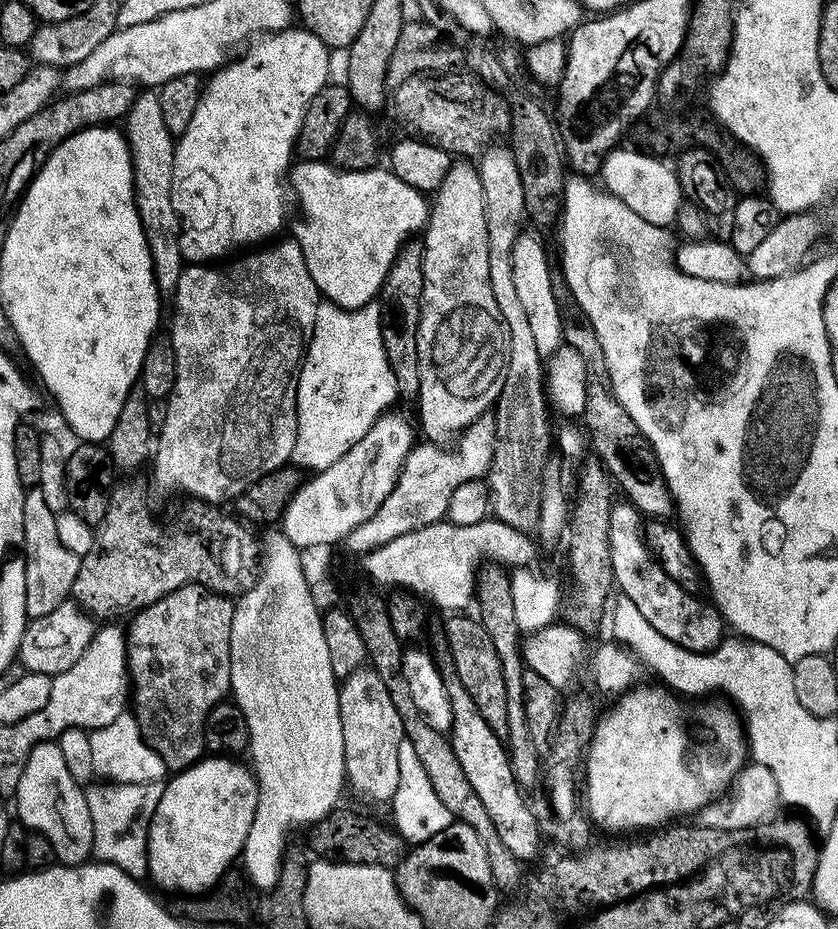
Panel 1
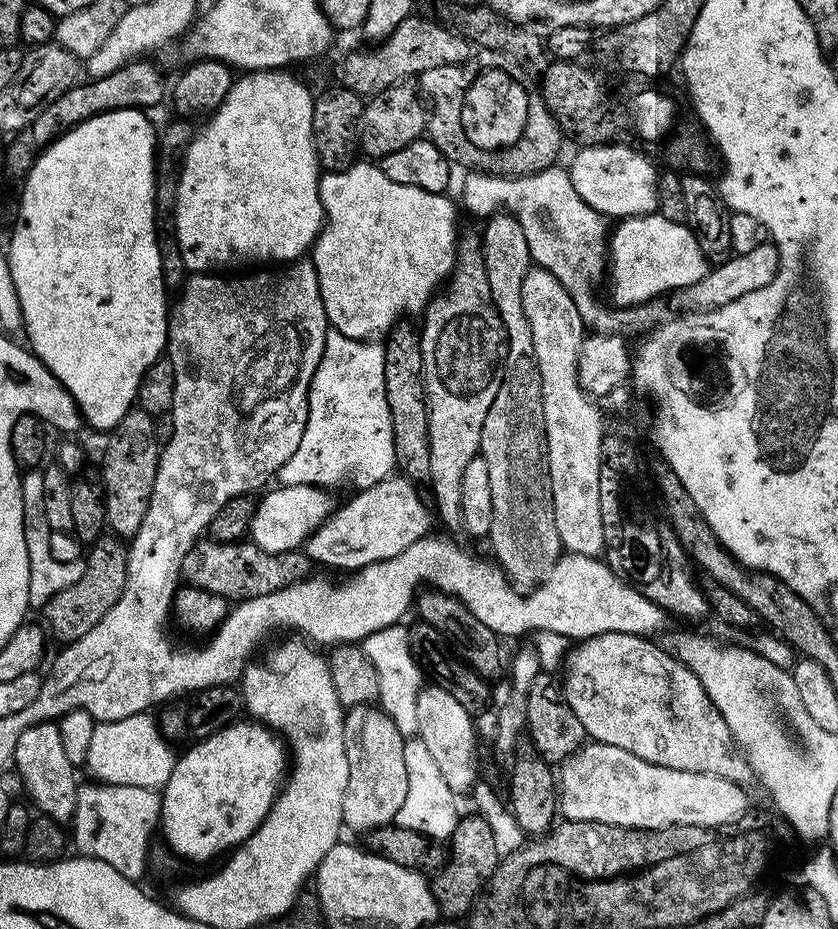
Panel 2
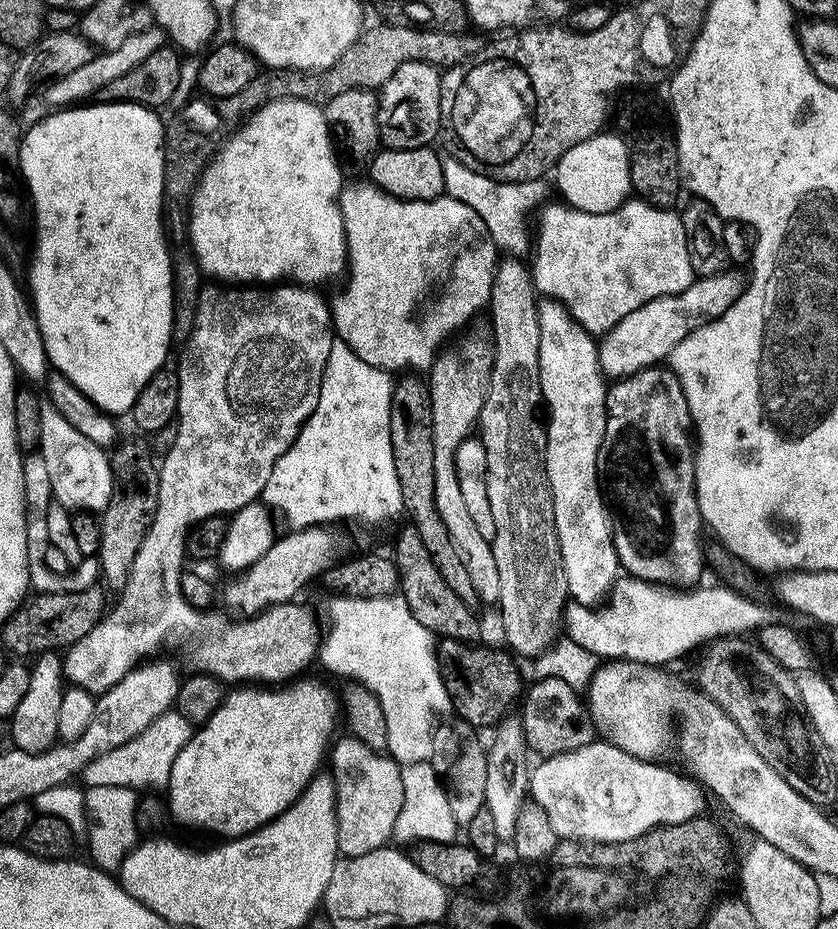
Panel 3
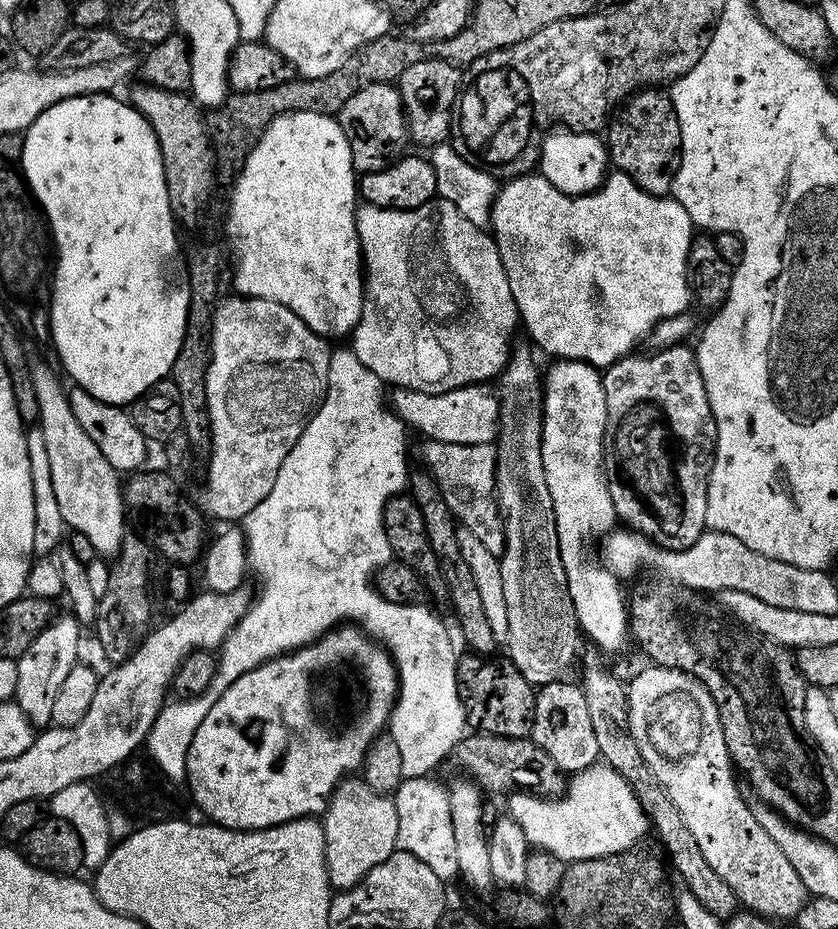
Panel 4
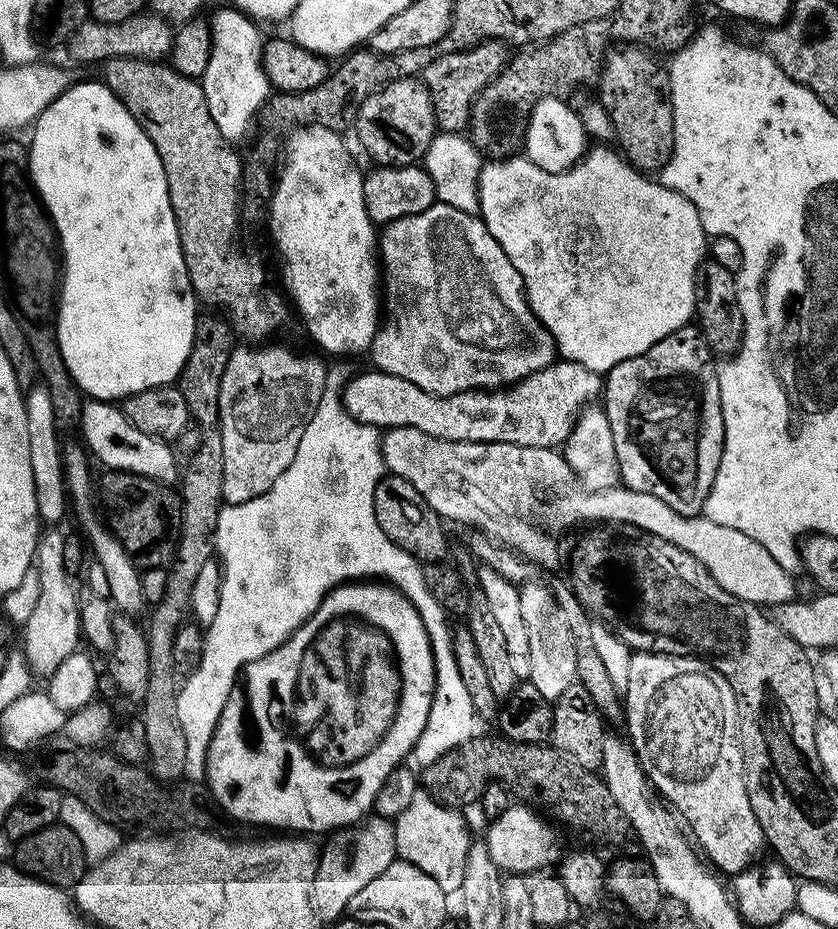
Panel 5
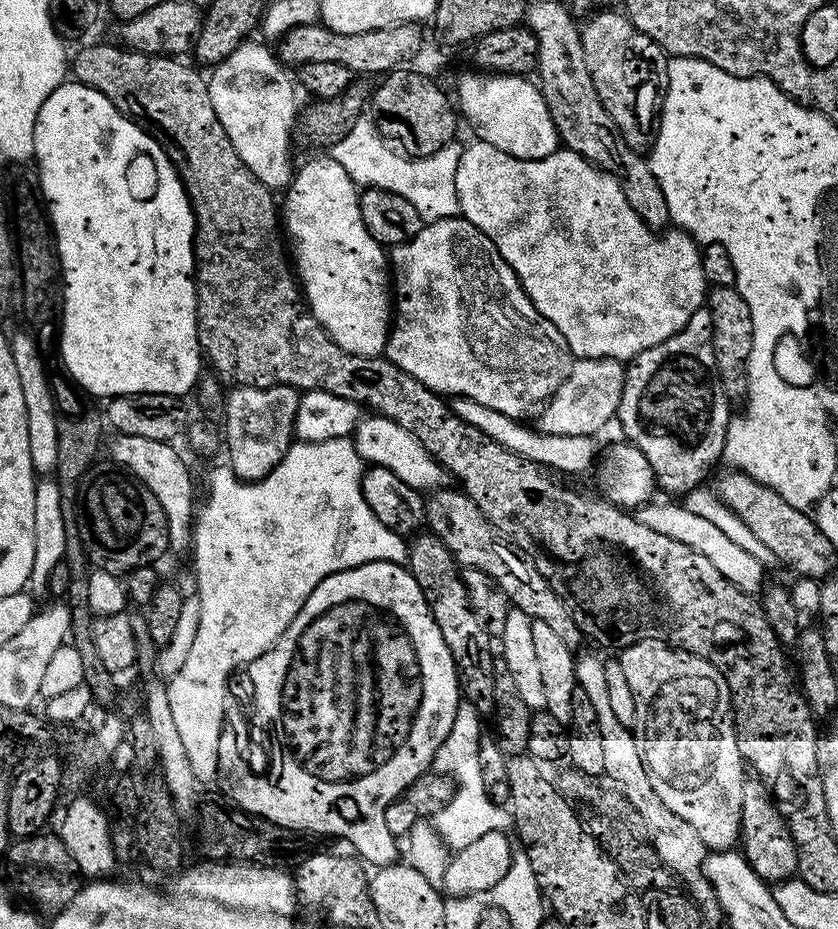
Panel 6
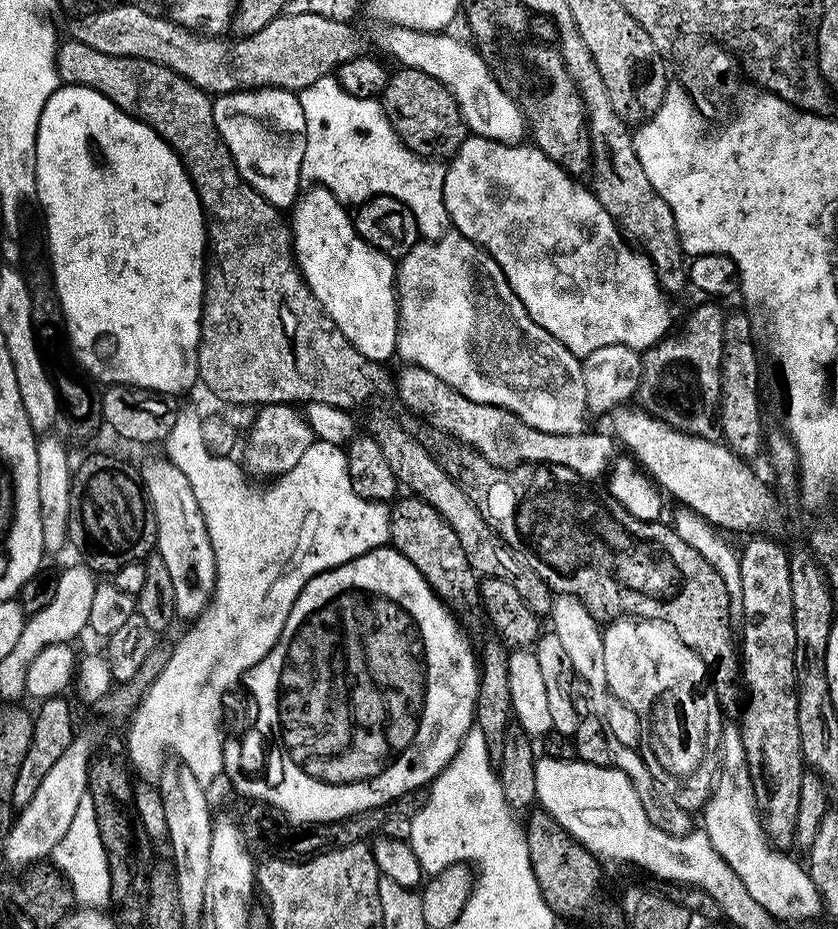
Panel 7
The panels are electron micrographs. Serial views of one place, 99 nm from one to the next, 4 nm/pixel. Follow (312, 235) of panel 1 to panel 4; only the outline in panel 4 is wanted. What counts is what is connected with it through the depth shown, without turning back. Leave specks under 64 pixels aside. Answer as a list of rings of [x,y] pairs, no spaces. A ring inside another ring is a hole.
[[[439,198],[433,199],[431,204],[406,210],[361,203],[356,210],[356,229],[360,239],[360,254],[364,257],[364,305],[360,320],[350,333],[350,347],[354,354],[358,354],[358,362],[362,362],[366,370],[370,370],[393,389],[409,388],[426,394],[442,394],[467,384],[491,381],[491,376],[492,379],[499,377],[510,355],[508,339],[515,334],[516,324],[518,328],[521,319],[514,302],[514,294],[510,294],[510,282],[506,278],[506,270],[502,266],[495,239],[485,229],[474,226],[474,222],[470,222],[470,218],[466,218],[466,214],[458,210],[458,206]]]

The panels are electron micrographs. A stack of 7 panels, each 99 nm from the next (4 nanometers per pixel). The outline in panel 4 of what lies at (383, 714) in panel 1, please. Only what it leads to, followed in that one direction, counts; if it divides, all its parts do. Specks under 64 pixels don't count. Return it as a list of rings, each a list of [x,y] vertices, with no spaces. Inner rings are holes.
[[[345,778],[336,785],[322,818],[327,876],[336,890],[352,888],[397,849],[398,813],[393,799],[373,790],[363,778],[352,779],[356,778]]]

